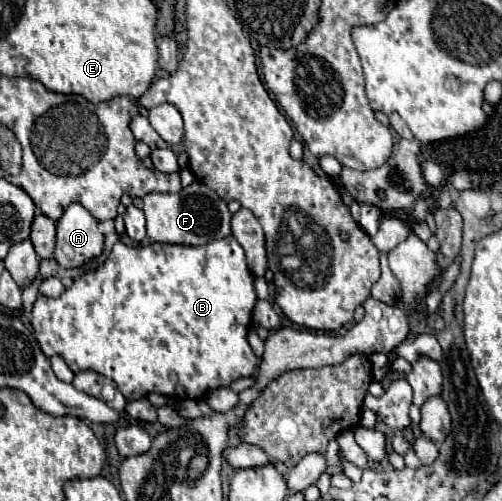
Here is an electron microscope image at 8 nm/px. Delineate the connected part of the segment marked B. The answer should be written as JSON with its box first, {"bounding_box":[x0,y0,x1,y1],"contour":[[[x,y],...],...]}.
{"bounding_box":[31,235,257,401],"contour":[[[231,235],[225,237],[225,239],[217,239],[213,243],[201,245],[201,247],[165,245],[165,243],[151,243],[147,247],[127,247],[125,243],[119,241],[119,243],[115,243],[113,251],[109,253],[107,261],[101,267],[77,277],[73,287],[65,289],[65,293],[59,299],[51,299],[51,297],[41,295],[35,303],[35,307],[33,307],[31,325],[35,327],[37,341],[39,341],[43,353],[47,357],[59,353],[59,355],[65,357],[65,361],[67,361],[67,365],[71,367],[73,373],[81,371],[81,369],[91,369],[91,371],[97,371],[97,373],[113,379],[127,401],[141,399],[147,393],[159,393],[159,395],[177,397],[177,399],[203,399],[209,391],[213,391],[217,387],[229,387],[235,375],[239,379],[239,377],[251,377],[255,373],[257,357],[247,343],[251,313],[253,313],[253,307],[255,307],[255,301],[257,301],[253,281],[255,281],[255,277],[245,263],[245,251]]]}

